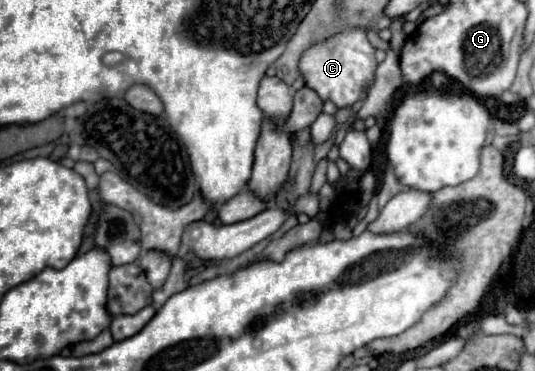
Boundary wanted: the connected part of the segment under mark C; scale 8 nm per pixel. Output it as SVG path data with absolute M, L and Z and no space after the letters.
M345 29L343 33L331 37L325 43L317 43L315 47L307 49L299 63L301 75L305 77L307 87L319 93L319 97L331 99L339 109L351 107L365 85L371 85L375 79L375 49L371 47L367 33L363 29Z

